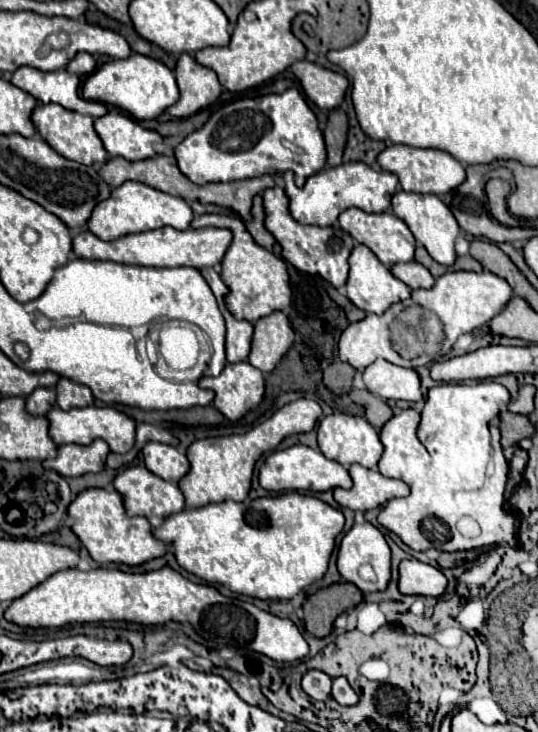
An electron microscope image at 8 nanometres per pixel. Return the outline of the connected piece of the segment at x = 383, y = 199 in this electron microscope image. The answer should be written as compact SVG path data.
M342 163L338 167L326 167L326 171L318 171L316 175L308 177L304 187L296 187L294 179L290 173L284 173L284 193L288 197L288 209L290 215L302 223L302 225L318 225L318 227L330 227L338 215L350 207L358 207L366 213L382 213L390 207L390 199L396 193L396 185L398 185L398 177L394 173L384 173L384 171L374 171L372 167L368 167L366 163Z

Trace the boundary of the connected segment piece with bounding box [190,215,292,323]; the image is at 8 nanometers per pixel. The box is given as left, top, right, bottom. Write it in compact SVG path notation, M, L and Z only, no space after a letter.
M198 215L194 217L190 227L220 227L220 229L232 231L232 243L220 263L220 277L228 287L228 293L224 295L224 303L236 319L246 319L250 323L256 323L260 317L266 317L272 311L284 309L290 305L292 289L290 289L286 263L278 259L274 253L256 245L238 217Z

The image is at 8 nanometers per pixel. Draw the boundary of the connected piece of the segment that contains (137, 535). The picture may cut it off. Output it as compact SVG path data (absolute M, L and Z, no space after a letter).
M86 489L78 493L78 497L68 507L68 517L72 519L72 531L96 563L140 565L166 553L164 543L154 539L148 519L128 517L122 497L114 489Z

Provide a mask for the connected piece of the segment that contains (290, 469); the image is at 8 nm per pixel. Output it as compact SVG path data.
M294 445L284 451L274 451L272 455L268 455L260 467L258 481L260 481L260 487L264 487L266 491L276 491L276 493L280 491L322 493L322 491L330 491L336 487L342 487L342 489L352 487L352 479L340 463L326 459L318 449L310 449L306 445Z

